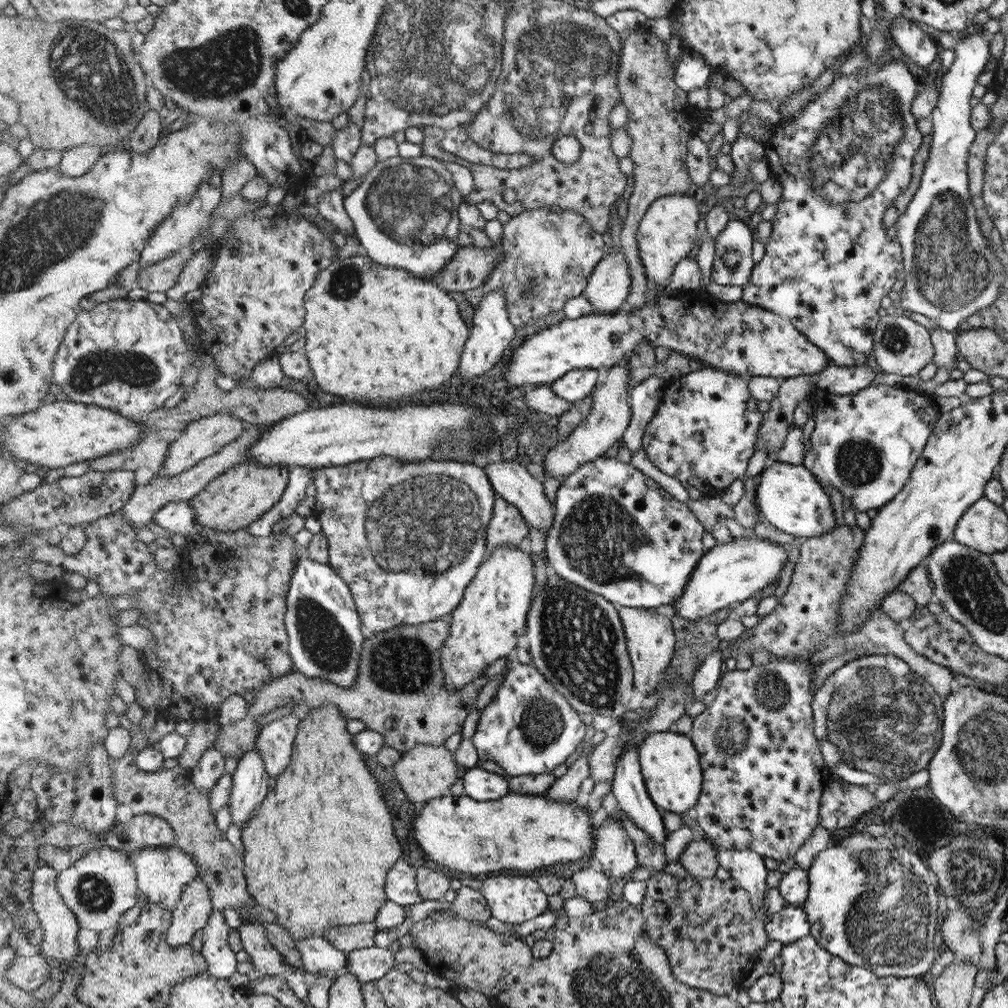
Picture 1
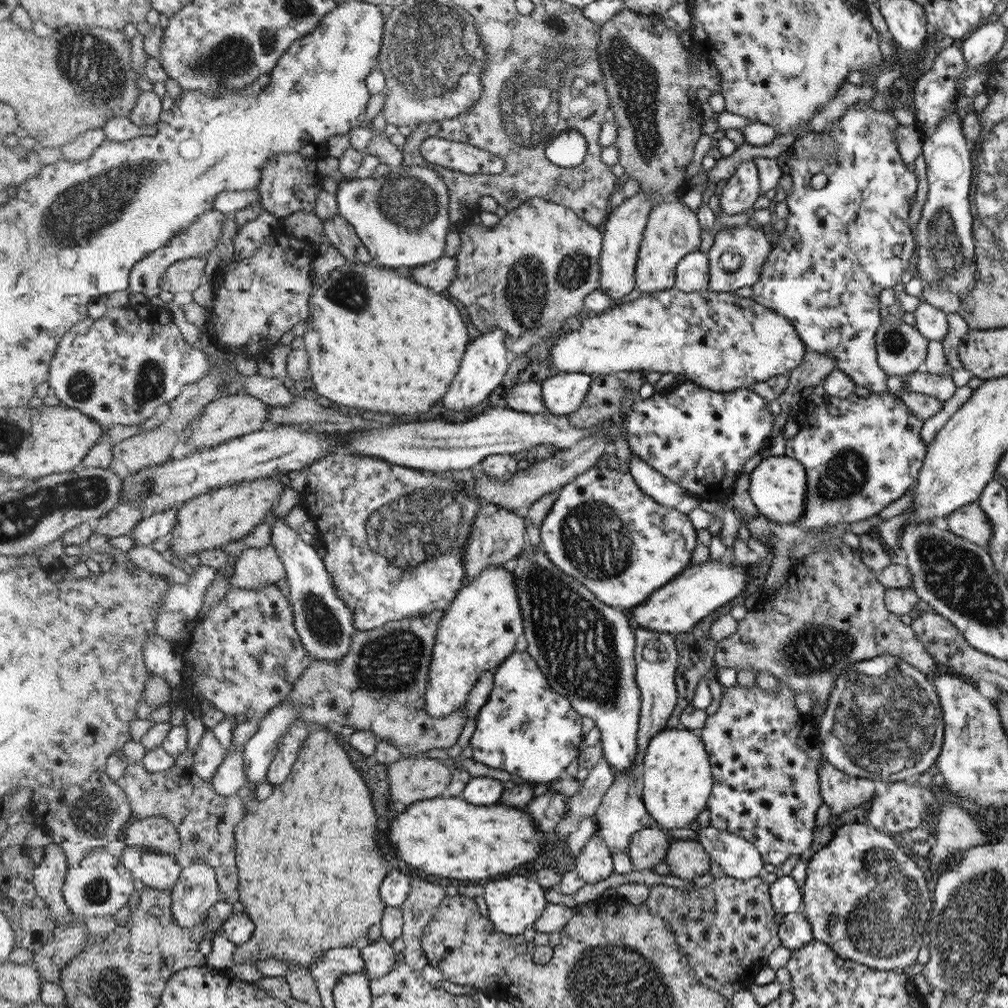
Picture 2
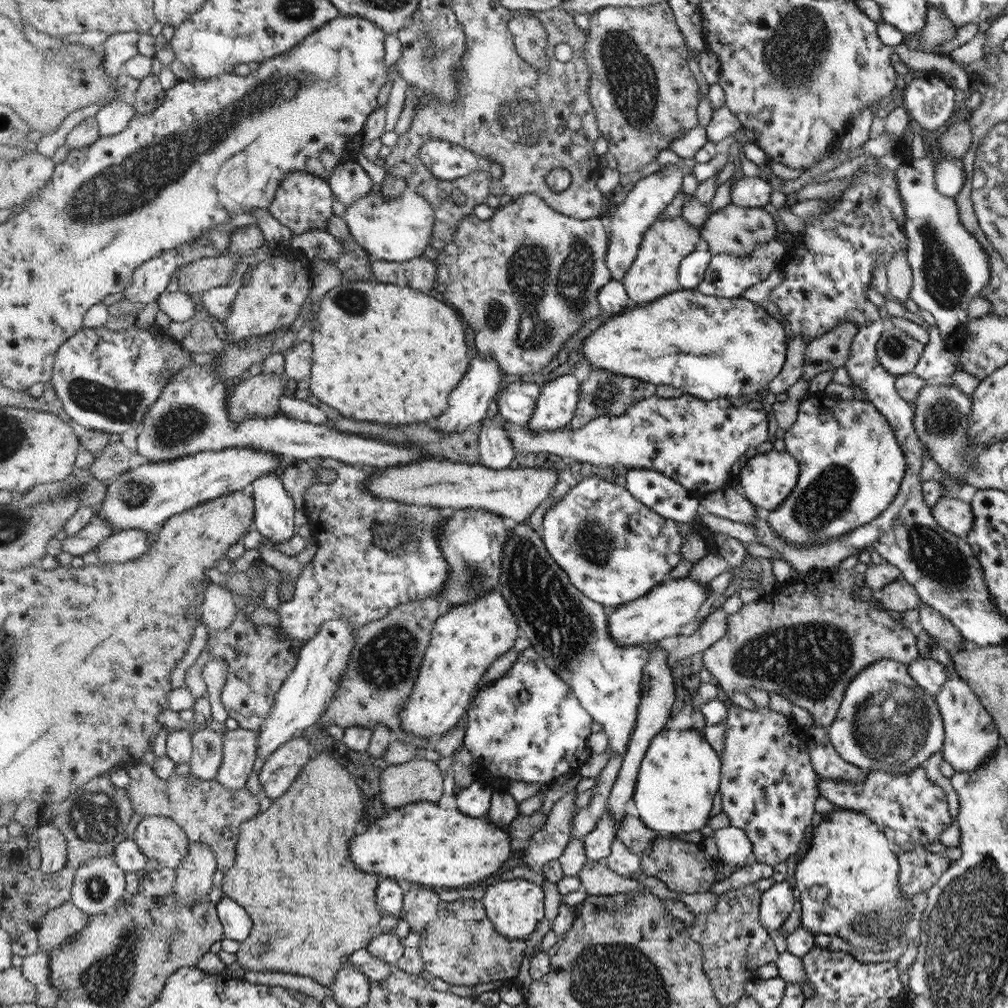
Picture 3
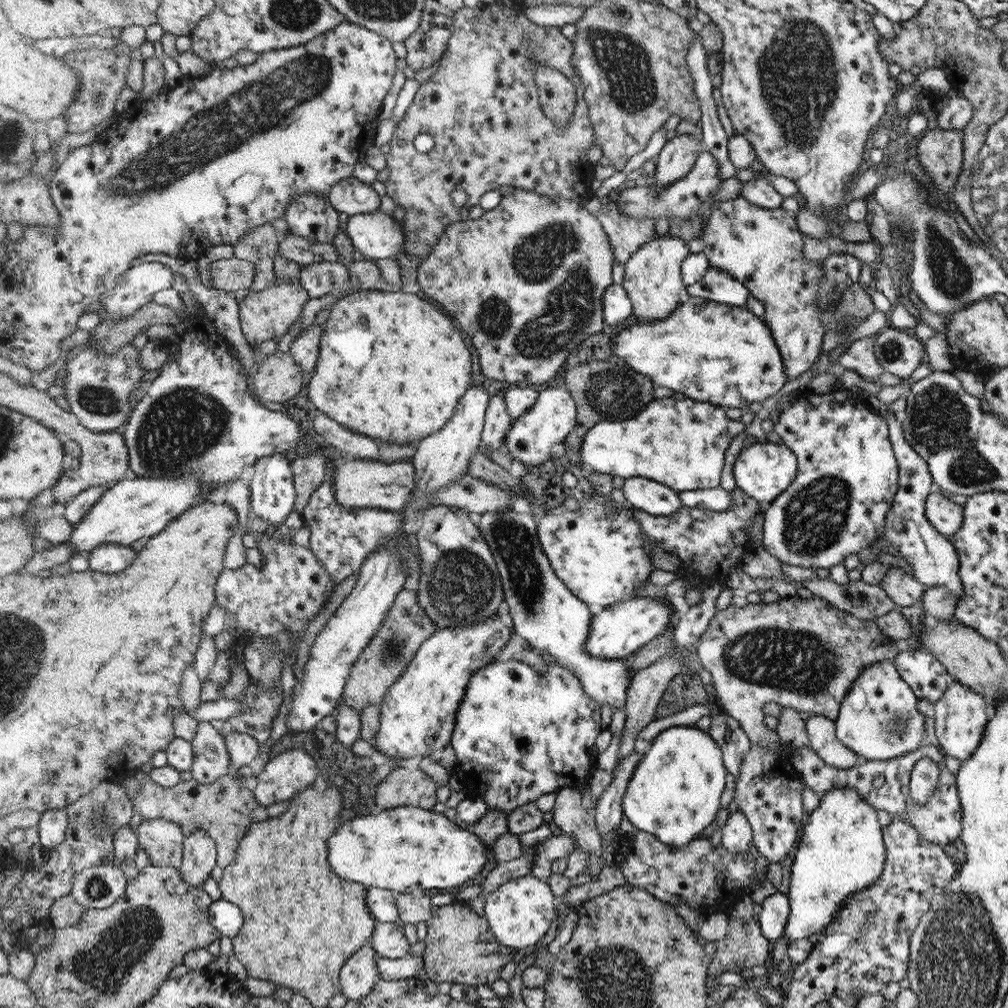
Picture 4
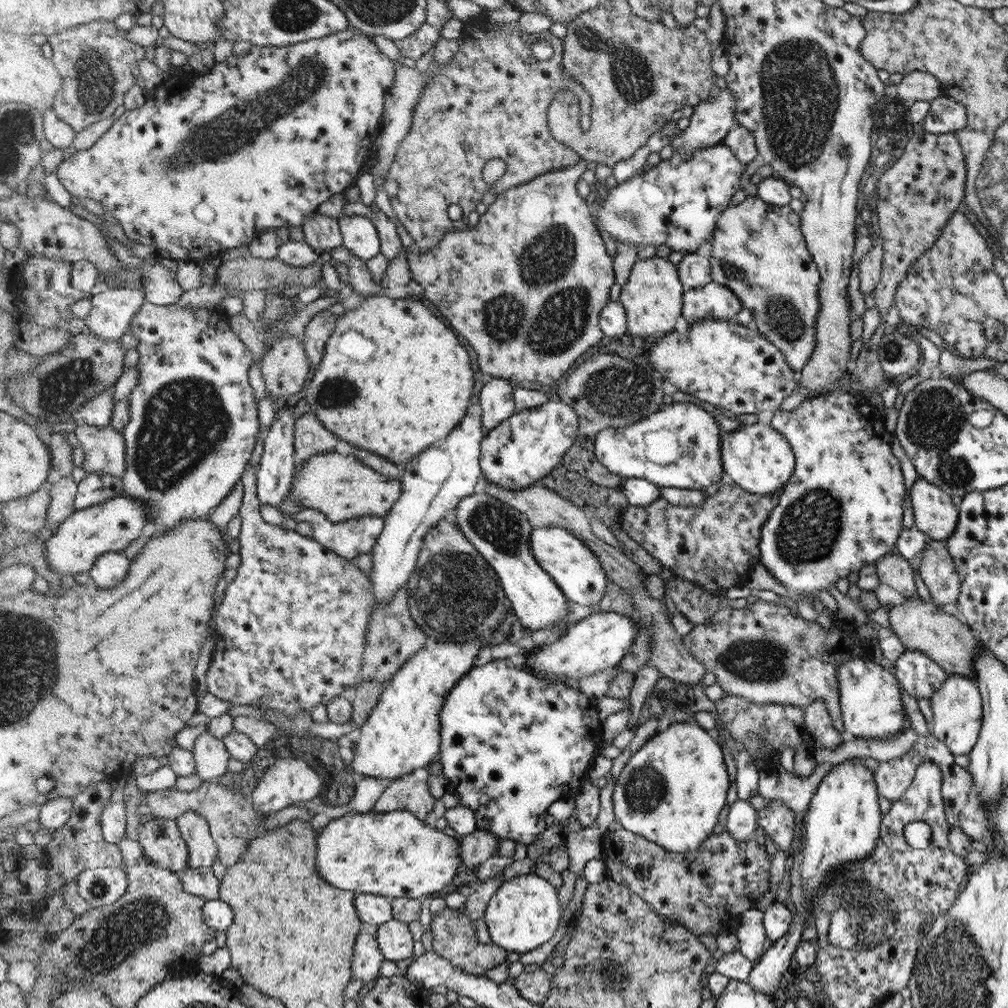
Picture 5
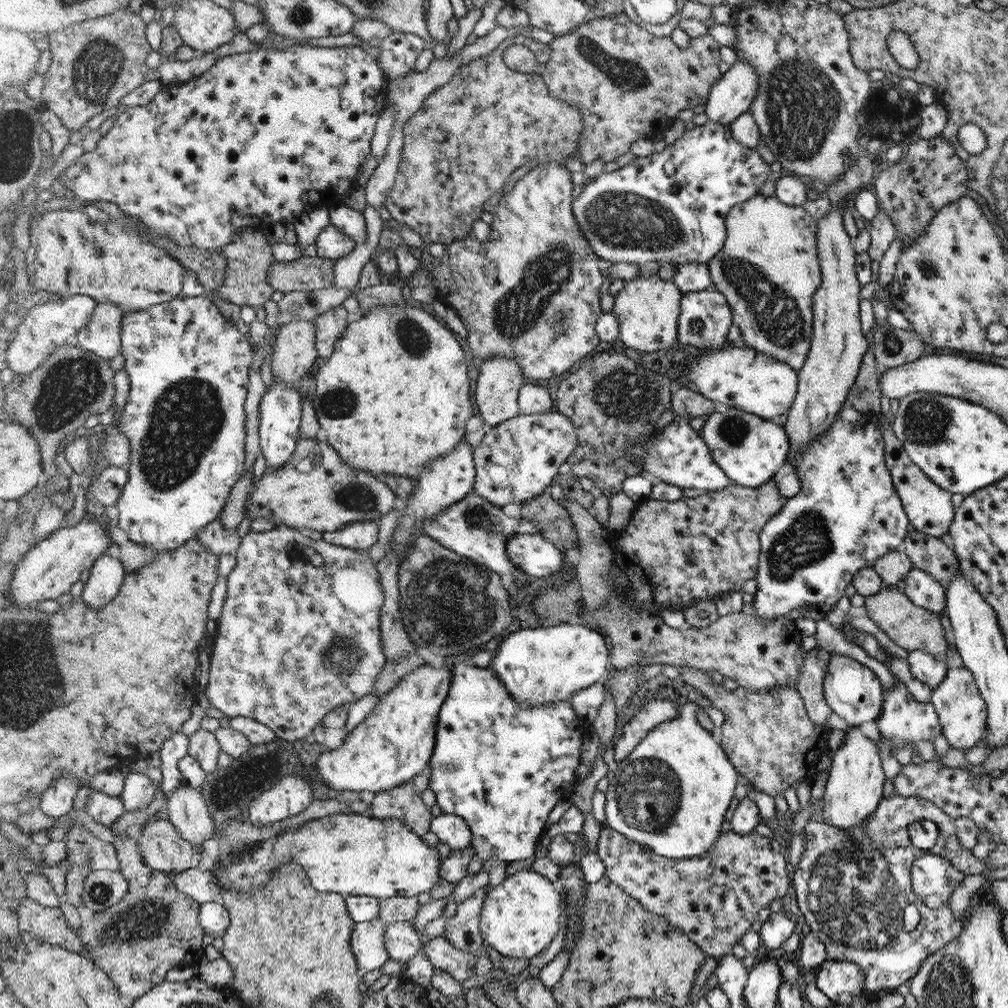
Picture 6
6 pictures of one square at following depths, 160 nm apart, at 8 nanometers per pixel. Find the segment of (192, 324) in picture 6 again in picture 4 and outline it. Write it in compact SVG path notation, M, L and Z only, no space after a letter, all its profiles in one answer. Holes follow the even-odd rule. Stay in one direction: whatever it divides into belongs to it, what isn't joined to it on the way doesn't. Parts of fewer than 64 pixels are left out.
M179 318L173 325L175 331L170 340L180 351L180 356L161 368L160 375L149 387L148 394L138 402L126 426L133 476L111 485L87 517L75 526L68 540L75 552L88 555L109 542L132 546L136 540L159 535L192 504L198 500L206 502L212 493L230 486L230 482L236 481L240 472L258 458L274 454L286 456L297 451L298 445L303 447L305 444L306 435L289 415L270 412L252 398L246 376L234 358L232 342L218 332L212 321Z

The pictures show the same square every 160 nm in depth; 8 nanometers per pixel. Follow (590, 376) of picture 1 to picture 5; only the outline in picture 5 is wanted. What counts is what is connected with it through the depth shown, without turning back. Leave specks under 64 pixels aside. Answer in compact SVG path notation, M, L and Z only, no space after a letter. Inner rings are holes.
M550 399L536 408L517 411L483 436L482 455L479 462L482 466L482 474L487 480L504 489L526 488L533 486L534 482L540 483L541 478L550 474L560 464L564 454L575 444L578 432L579 415L571 405L564 404L563 401Z

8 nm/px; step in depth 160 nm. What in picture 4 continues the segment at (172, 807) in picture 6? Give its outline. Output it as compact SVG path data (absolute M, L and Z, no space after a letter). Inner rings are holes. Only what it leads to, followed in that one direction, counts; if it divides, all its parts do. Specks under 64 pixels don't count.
M206 830L193 832L185 841L185 860L181 872L192 886L204 886L218 866L216 843Z

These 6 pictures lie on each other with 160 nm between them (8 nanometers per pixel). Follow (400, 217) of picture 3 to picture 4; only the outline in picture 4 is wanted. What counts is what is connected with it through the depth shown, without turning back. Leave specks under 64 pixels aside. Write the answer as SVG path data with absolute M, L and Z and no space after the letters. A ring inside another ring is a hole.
M380 209L377 212L364 212L349 216L345 233L351 240L353 247L364 256L370 258L396 258L404 252L405 234L403 223L398 223L392 216L386 215Z

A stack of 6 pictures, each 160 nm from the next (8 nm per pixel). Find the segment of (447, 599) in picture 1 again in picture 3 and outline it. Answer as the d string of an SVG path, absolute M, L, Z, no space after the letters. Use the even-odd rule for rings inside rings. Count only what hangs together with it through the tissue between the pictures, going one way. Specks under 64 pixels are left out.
M322 459L320 469L335 470L337 475L331 483L315 482L307 488L304 510L311 528L312 540L317 543L318 549L312 561L302 569L295 581L294 598L282 602L278 607L281 634L289 640L304 643L327 621L350 621L354 628L360 628L386 616L391 608L399 604L416 599L438 599L438 592L448 580L451 568L443 558L437 534L454 510L404 504L374 496L365 488L373 472L360 471L342 461Z

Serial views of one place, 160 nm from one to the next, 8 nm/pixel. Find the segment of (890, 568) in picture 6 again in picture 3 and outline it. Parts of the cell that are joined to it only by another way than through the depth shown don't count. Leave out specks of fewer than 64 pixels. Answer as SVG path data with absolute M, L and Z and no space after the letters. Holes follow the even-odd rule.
M902 576L878 591L883 606L896 612L918 608L922 603L916 589Z

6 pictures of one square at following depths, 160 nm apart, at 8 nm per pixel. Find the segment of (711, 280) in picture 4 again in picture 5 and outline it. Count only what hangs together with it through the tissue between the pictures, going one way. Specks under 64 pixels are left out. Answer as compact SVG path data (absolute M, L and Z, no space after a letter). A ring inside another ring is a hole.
M714 281L684 291L682 315L690 325L702 319L730 321L742 310L740 299L729 288Z

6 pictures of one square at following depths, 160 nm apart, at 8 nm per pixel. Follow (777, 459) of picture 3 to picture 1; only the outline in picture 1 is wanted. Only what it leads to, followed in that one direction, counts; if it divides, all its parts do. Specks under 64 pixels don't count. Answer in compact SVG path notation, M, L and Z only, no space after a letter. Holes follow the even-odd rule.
M779 461L763 469L756 482L755 503L760 516L764 516L778 530L795 537L812 538L822 536L839 526L832 515L829 493L811 469L803 464L795 465Z

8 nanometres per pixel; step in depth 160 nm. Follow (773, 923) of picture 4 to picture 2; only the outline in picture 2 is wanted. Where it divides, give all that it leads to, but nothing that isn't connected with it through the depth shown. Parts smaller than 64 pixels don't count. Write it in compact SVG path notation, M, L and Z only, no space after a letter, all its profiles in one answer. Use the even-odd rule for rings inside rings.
M786 875L777 878L770 886L770 893L772 908L776 913L786 915L802 910L803 895L793 877Z

